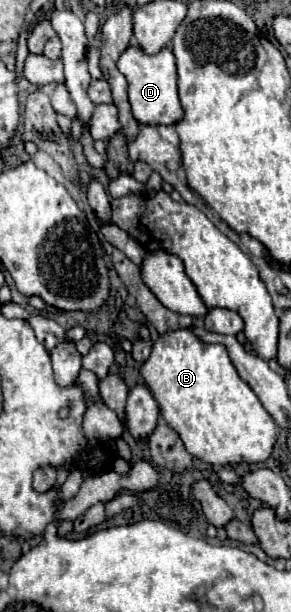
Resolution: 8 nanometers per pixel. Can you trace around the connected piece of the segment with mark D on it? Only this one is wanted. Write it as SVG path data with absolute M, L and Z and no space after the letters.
M130 46L118 60L118 70L128 80L128 98L132 114L140 124L146 126L168 126L176 124L182 118L182 106L176 90L176 62L172 50L164 48L154 56L140 52L140 48Z

